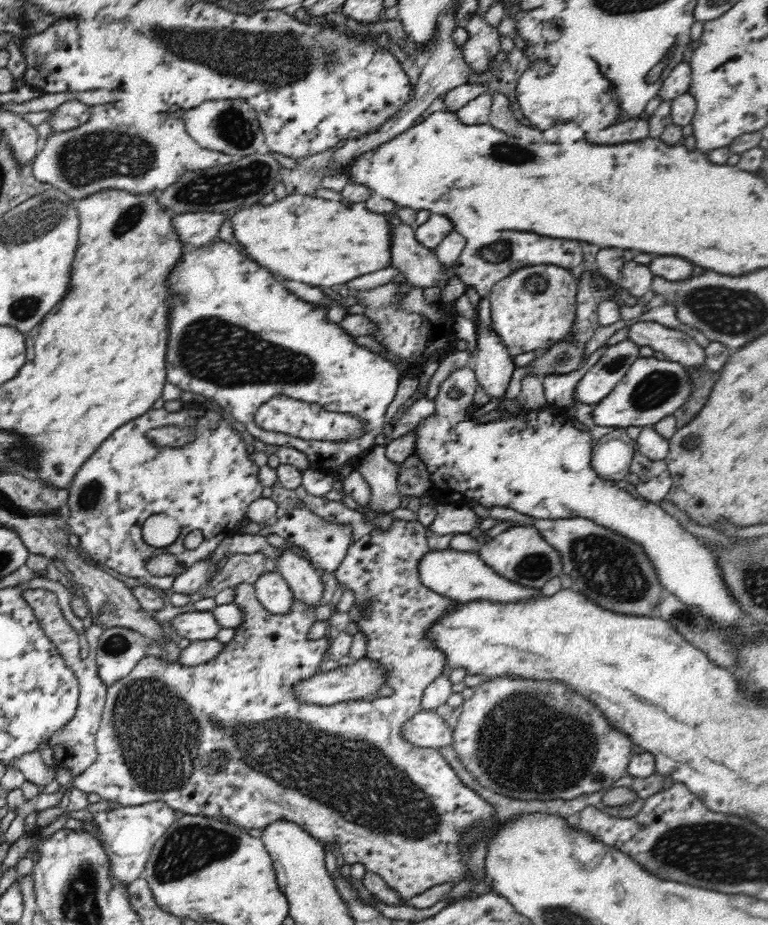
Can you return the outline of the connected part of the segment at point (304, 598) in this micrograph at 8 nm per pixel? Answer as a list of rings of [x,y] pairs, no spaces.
[[[280,547],[279,555],[273,560],[276,572],[281,574],[294,599],[315,608],[322,594],[322,582],[312,565],[292,547]]]

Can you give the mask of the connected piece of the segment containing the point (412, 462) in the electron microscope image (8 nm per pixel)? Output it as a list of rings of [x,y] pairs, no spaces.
[[[408,456],[397,471],[396,491],[399,495],[420,497],[429,494],[431,482],[426,467],[417,456]]]

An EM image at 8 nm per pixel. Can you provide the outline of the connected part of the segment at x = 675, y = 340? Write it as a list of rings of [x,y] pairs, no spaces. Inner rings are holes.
[[[641,321],[624,327],[627,343],[652,348],[658,356],[684,365],[704,366],[704,349],[690,336],[656,322]]]

